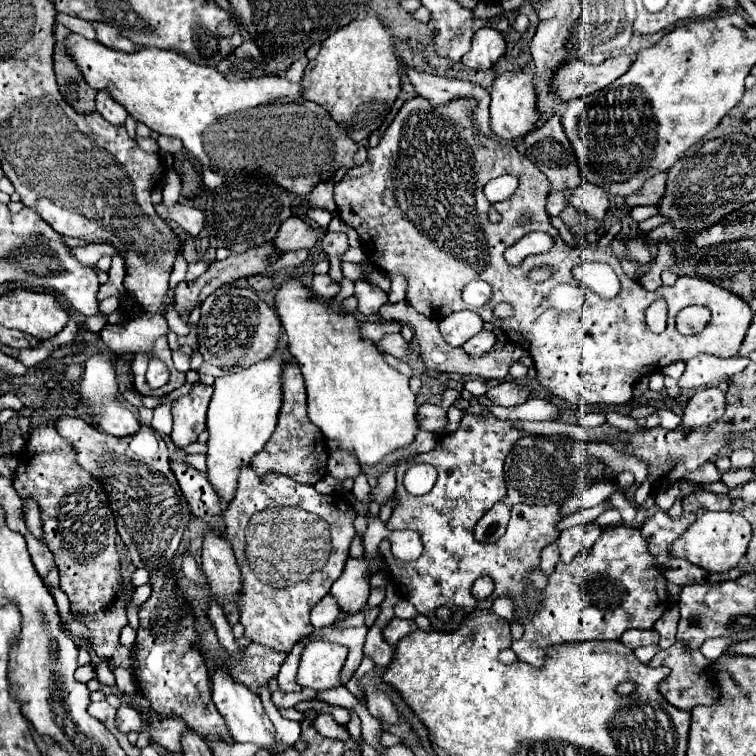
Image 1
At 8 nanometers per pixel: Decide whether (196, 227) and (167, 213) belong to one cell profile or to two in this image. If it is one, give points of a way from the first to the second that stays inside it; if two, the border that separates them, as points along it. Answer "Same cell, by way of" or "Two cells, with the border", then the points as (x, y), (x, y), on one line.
Same cell, by way of (182, 220)

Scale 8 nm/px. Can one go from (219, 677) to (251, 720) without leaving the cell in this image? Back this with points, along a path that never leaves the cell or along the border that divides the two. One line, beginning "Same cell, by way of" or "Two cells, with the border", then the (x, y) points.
Same cell, by way of (233, 697)

